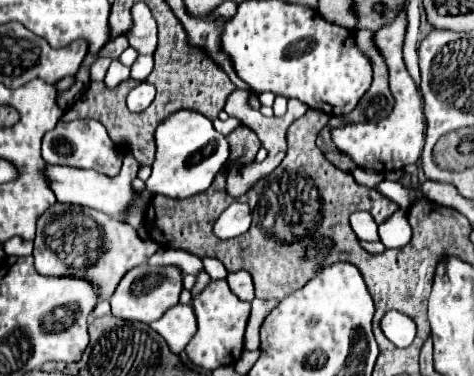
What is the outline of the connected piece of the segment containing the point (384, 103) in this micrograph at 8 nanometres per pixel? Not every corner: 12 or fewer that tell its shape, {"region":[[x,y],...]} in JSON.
{"region":[[371,32],[355,34],[373,66],[373,82],[343,122],[381,120],[393,108],[383,56]]}

